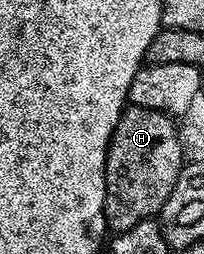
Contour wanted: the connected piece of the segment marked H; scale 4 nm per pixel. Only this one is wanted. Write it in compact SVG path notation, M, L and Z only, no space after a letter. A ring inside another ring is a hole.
M128 104L117 119L117 127L107 148L103 214L108 230L112 234L124 233L129 227L137 227L137 223L159 215L184 164L176 118L149 107Z

